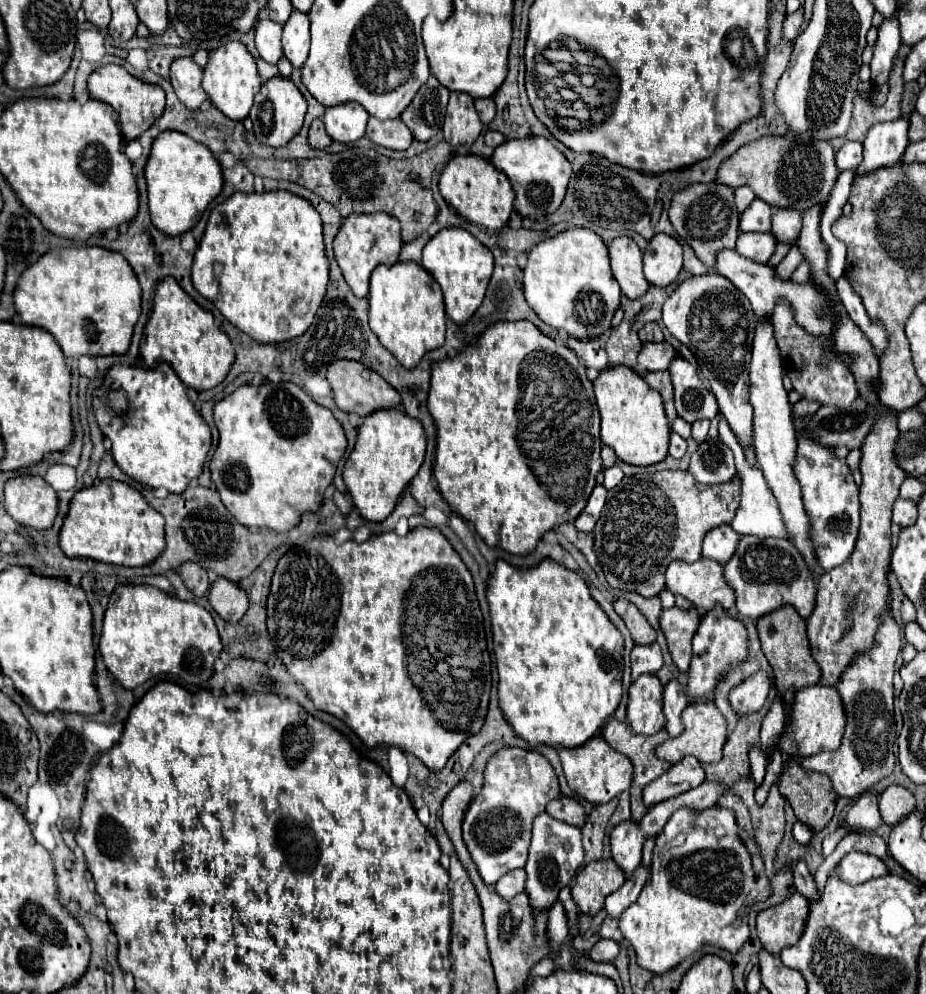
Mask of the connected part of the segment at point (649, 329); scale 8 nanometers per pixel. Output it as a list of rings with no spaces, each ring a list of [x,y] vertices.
[[[648,322],[642,330],[640,330],[640,342],[642,344],[648,344],[648,342],[662,342],[664,340],[664,334],[660,330],[660,326],[656,322]]]

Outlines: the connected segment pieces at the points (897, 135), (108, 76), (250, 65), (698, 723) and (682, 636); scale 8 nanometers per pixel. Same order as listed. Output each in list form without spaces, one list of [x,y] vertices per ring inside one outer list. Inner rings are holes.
[[[908,116],[872,126],[864,140],[864,160],[858,166],[858,174],[870,174],[878,168],[898,164],[906,146]]]
[[[106,64],[96,68],[88,78],[88,92],[90,92],[90,98],[106,102],[116,110],[116,114],[120,116],[120,128],[126,140],[136,140],[144,130],[148,130],[152,122],[158,118],[158,114],[162,114],[164,102],[166,102],[164,90],[158,84],[144,82],[132,76],[124,66],[118,66],[118,64]]]
[[[238,40],[226,42],[216,50],[210,50],[208,64],[204,66],[204,78],[202,78],[202,88],[212,100],[212,104],[222,110],[228,118],[232,120],[244,120],[252,108],[254,96],[258,94],[262,86],[262,80],[256,70],[256,62],[252,54],[246,50],[246,46]]]
[[[714,702],[688,704],[686,710],[682,712],[682,724],[684,724],[682,734],[668,738],[666,742],[662,742],[662,746],[658,746],[658,750],[654,752],[658,754],[658,758],[662,758],[664,762],[672,762],[672,764],[680,762],[684,756],[694,756],[702,764],[718,762],[722,758],[722,746],[726,742],[726,720],[720,714],[720,710],[714,706]]]
[[[674,606],[674,608],[662,610],[660,628],[666,636],[670,656],[680,672],[686,672],[690,666],[690,654],[692,654],[690,642],[698,628],[698,622],[700,622],[700,612],[696,608],[682,610]]]

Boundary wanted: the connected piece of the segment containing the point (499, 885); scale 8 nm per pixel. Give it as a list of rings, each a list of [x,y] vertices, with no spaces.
[[[518,868],[518,870],[512,870],[512,872],[504,874],[494,884],[494,892],[500,898],[514,898],[520,892],[524,892],[524,886],[526,886],[526,872],[524,872],[524,868]]]

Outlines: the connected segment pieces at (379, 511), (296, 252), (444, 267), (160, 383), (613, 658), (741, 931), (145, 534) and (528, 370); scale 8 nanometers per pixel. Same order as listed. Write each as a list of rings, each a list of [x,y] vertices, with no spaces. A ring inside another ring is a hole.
[[[394,408],[376,410],[368,414],[358,428],[356,446],[342,470],[344,484],[352,496],[354,508],[362,518],[382,522],[400,500],[406,484],[418,472],[426,452],[426,438],[422,422],[406,416]]]
[[[288,190],[262,194],[234,192],[220,208],[210,212],[204,236],[194,252],[192,282],[204,298],[214,302],[228,322],[262,344],[278,344],[302,336],[312,324],[328,284],[320,214],[310,202]]]
[[[448,226],[448,228],[442,228],[436,236],[432,236],[430,242],[424,246],[422,266],[440,284],[442,294],[444,294],[446,314],[456,324],[460,324],[460,322],[464,324],[482,304],[488,280],[492,276],[494,258],[490,254],[490,250],[478,238],[474,238],[468,230]]]
[[[168,362],[156,368],[140,368],[128,364],[114,364],[102,378],[100,408],[96,410],[96,422],[102,434],[112,442],[112,458],[118,468],[132,480],[150,488],[164,486],[168,492],[184,492],[190,480],[198,478],[212,444],[208,424],[196,412],[194,404],[186,396],[186,386],[170,370]],[[108,388],[124,388],[132,400],[132,408],[126,418],[116,418],[104,408]]]
[[[550,558],[532,568],[516,568],[498,560],[494,574],[488,578],[486,600],[490,606],[498,668],[498,704],[506,720],[514,732],[532,746],[582,746],[604,726],[622,698],[622,634],[608,620],[598,602],[594,602],[584,580],[572,570],[550,562]]]
[[[708,808],[700,814],[688,810],[678,810],[662,834],[656,838],[650,880],[642,888],[638,900],[620,916],[620,932],[632,946],[638,958],[638,966],[664,974],[684,958],[688,958],[702,944],[716,944],[728,952],[738,952],[748,940],[748,924],[744,922],[744,910],[748,906],[750,894],[756,886],[756,876],[752,870],[752,860],[746,846],[740,840],[740,828],[736,826],[734,812],[724,808]]]
[[[112,478],[100,480],[74,494],[58,542],[62,552],[70,558],[92,558],[120,566],[144,566],[164,552],[164,518],[148,506],[136,488]]]
[[[526,320],[518,322],[496,322],[494,326],[486,328],[484,334],[478,338],[476,344],[466,346],[460,354],[454,358],[440,360],[432,366],[432,380],[430,380],[430,392],[428,392],[428,410],[436,424],[436,456],[434,456],[434,470],[432,476],[438,484],[438,492],[444,496],[444,500],[452,506],[454,512],[458,512],[464,520],[474,524],[476,532],[484,538],[488,546],[502,548],[510,554],[528,554],[536,548],[536,542],[540,536],[550,530],[556,524],[562,522],[574,522],[576,516],[584,510],[592,486],[596,484],[596,474],[602,470],[600,462],[600,414],[596,408],[592,382],[586,376],[586,368],[582,366],[580,358],[566,348],[564,344],[558,344],[554,338],[542,334],[538,326]]]

